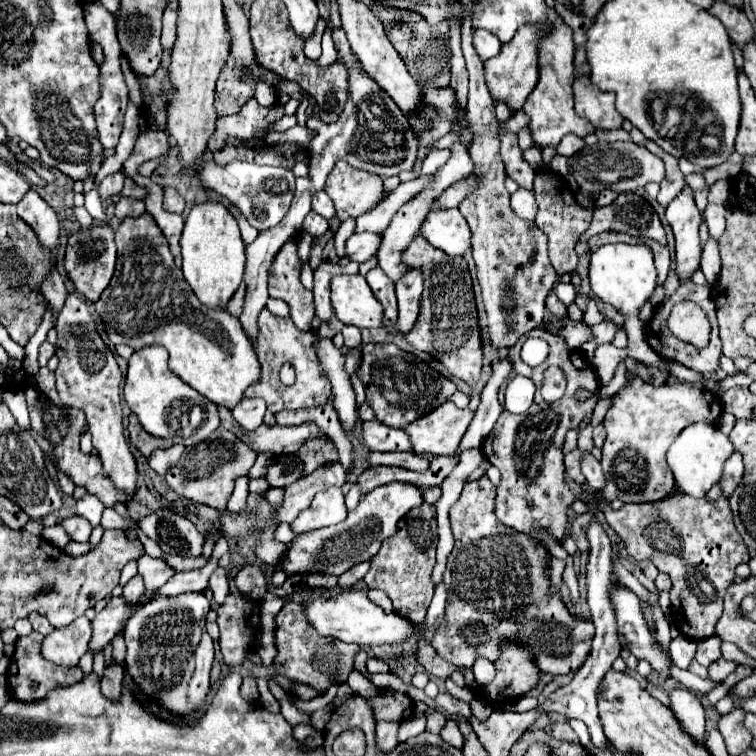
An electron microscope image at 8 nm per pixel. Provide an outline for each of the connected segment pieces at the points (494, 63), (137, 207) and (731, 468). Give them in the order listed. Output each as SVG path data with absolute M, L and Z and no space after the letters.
M522 25L514 39L506 45L502 45L500 53L492 59L488 59L484 63L486 69L486 81L488 81L488 89L492 93L494 99L504 101L506 105L512 105L516 111L522 109L526 97L534 91L536 83L538 83L538 41L540 37L548 31L548 25Z
M120 197L116 203L116 209L114 209L114 217L118 221L122 221L126 217L136 217L136 215L140 217L144 213L144 209L146 209L146 205L142 201L132 199L132 197Z
M732 453L732 457L724 465L724 473L722 473L722 479L720 479L722 497L726 497L726 499L732 497L734 489L742 481L742 471L744 471L744 465L742 465L742 459L740 459L740 453Z

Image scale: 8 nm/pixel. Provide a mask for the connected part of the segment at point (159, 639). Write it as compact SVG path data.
M182 593L178 597L158 597L144 603L126 623L126 661L124 667L132 677L134 685L148 701L158 703L172 715L192 715L206 701L210 691L210 667L214 661L214 643L206 633L206 613L210 611L210 601L204 593Z

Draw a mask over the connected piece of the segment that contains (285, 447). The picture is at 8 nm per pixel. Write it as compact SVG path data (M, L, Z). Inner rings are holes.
M220 409L220 421L224 423L224 427L230 427L234 431L234 435L244 441L250 449L254 449L256 453L274 453L274 455L290 455L294 451L298 451L298 447L310 439L310 437L320 437L324 435L314 423L304 423L304 425L296 425L296 427L268 427L268 425L260 425L256 431L244 431L240 429L240 425L234 423L232 413L228 413L228 409Z

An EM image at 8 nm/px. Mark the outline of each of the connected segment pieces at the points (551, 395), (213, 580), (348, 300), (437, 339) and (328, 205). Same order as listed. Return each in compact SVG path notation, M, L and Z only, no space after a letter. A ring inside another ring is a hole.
M548 367L544 371L541 395L547 403L557 401L564 395L564 375L558 367Z
M218 567L210 579L208 579L208 587L212 589L212 595L214 595L214 601L220 605L224 603L226 595L228 595L228 581L226 581L226 571L224 567Z
M336 275L332 279L332 305L344 325L358 329L382 327L384 307L372 297L372 289L362 275Z
M420 235L404 253L404 261L410 267L420 269L424 275L424 293L420 301L420 317L414 329L406 335L406 341L422 351L428 351L434 357L440 357L440 363L448 367L448 371L466 381L476 383L482 369L482 347L478 333L478 313L472 293L472 279L468 273L468 265L464 257L450 257L428 245Z
M318 191L312 197L312 211L316 211L318 215L322 215L324 219L332 219L334 215L336 215L336 211L334 211L334 203L332 203L332 199L324 193L324 191Z

